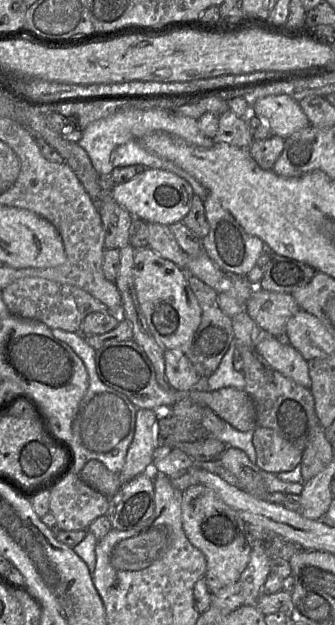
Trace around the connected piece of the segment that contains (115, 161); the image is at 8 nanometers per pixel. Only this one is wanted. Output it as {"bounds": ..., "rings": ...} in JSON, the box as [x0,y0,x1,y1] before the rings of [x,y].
{"bounds":[78,108,214,200],"rings":[[[121,108],[108,117],[96,120],[84,128],[78,145],[86,151],[94,169],[101,177],[109,177],[114,168],[122,166],[138,164],[146,168],[158,168],[173,172],[186,180],[191,185],[194,194],[204,200],[209,193],[192,175],[173,162],[161,158],[143,147],[141,139],[153,132],[166,132],[183,139],[189,144],[205,148],[212,147],[214,144],[212,138],[205,136],[201,132],[198,119],[181,114],[174,114],[173,111],[160,108]]]}

